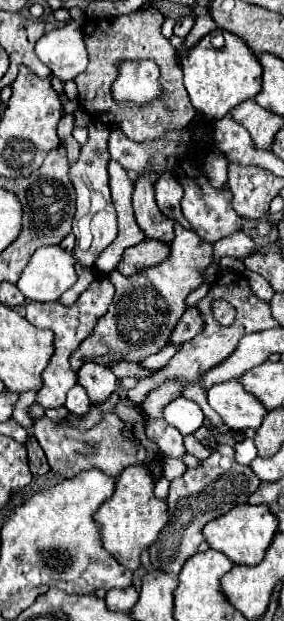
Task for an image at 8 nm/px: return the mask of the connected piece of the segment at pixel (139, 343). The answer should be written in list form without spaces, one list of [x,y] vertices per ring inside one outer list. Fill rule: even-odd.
[[[175,224],[175,238],[171,242],[169,260],[145,268],[135,276],[121,276],[121,272],[111,272],[111,284],[115,286],[115,298],[103,318],[99,318],[95,330],[81,342],[81,346],[71,354],[73,372],[81,364],[93,360],[97,364],[109,366],[113,360],[143,362],[147,356],[157,354],[167,346],[169,332],[177,326],[185,312],[185,298],[197,290],[203,282],[203,270],[213,264],[213,244],[201,240],[193,230],[185,230],[181,224]],[[151,286],[155,292],[131,292],[133,288]]]

